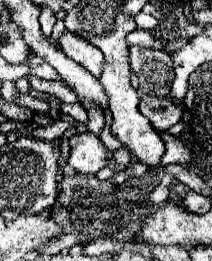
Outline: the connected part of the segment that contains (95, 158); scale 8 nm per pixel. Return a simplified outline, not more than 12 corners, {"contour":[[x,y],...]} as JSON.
{"contour":[[91,132],[69,138],[67,162],[83,174],[105,168],[111,152]]}

